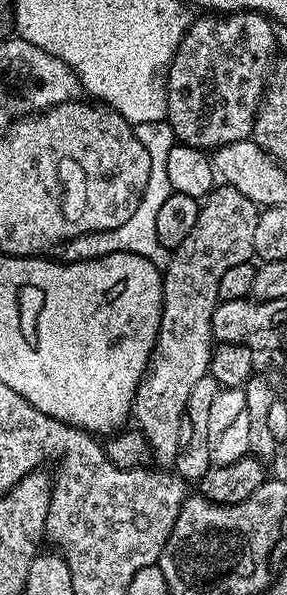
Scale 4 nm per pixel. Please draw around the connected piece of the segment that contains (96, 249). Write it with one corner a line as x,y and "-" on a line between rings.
169,121
136,124
133,127
136,140
140,140
140,144
144,144
144,148
148,148
148,160
152,160
148,188
144,192
136,212
132,212
131,218
126,223
120,224
120,228
76,236
72,240
62,243
60,247
61,261
65,263
83,262
84,260
103,258
109,254
135,254
144,256
144,260
148,260
159,268
164,268
170,262
171,251
163,248
156,236
156,212
160,212
164,200
168,200
168,196
172,193
168,184
168,152
172,152
172,148
176,145
176,139

